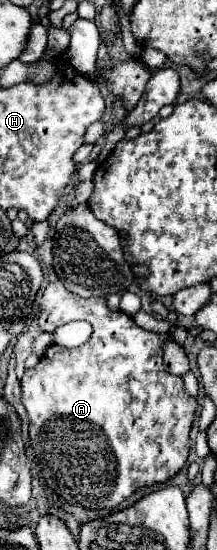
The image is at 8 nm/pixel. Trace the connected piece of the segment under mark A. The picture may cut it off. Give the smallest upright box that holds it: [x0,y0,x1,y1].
[20,280,198,510]

